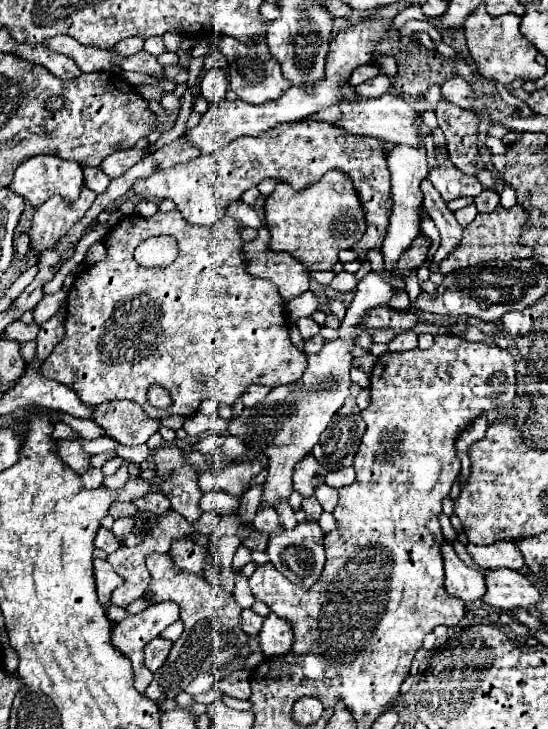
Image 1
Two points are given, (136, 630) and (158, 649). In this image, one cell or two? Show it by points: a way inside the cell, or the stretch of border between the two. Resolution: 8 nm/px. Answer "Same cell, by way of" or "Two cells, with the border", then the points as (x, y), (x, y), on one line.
Two cells, with the border (154, 674), (146, 667), (146, 664), (144, 663), (143, 648), (150, 641), (153, 641), (156, 637), (160, 636)

